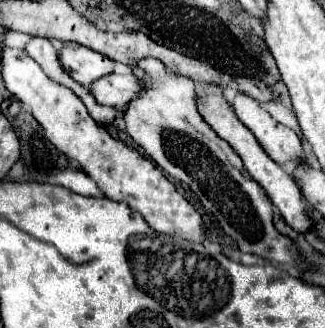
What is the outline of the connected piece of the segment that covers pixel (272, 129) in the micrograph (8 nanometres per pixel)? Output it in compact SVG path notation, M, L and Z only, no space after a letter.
M236 94L236 98L232 100L232 108L240 122L256 136L258 144L274 162L298 164L300 160L304 160L298 134L276 122L254 98L246 94Z

